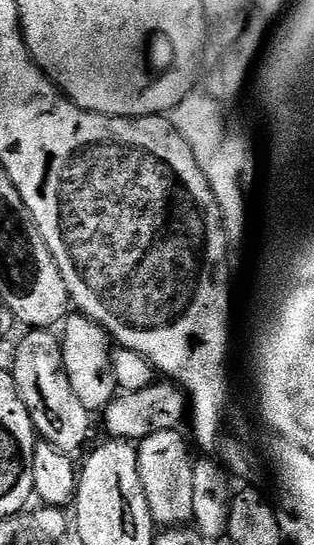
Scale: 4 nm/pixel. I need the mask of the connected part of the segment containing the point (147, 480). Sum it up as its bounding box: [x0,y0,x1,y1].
[134,429,193,527]

